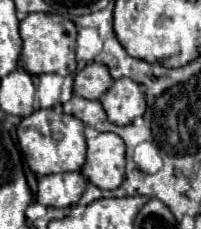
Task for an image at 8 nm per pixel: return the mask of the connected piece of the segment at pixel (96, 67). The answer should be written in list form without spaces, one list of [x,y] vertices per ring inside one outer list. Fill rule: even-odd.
[[[88,64],[82,72],[76,74],[74,78],[74,94],[82,96],[86,100],[98,100],[110,86],[112,86],[112,76],[104,64]]]

